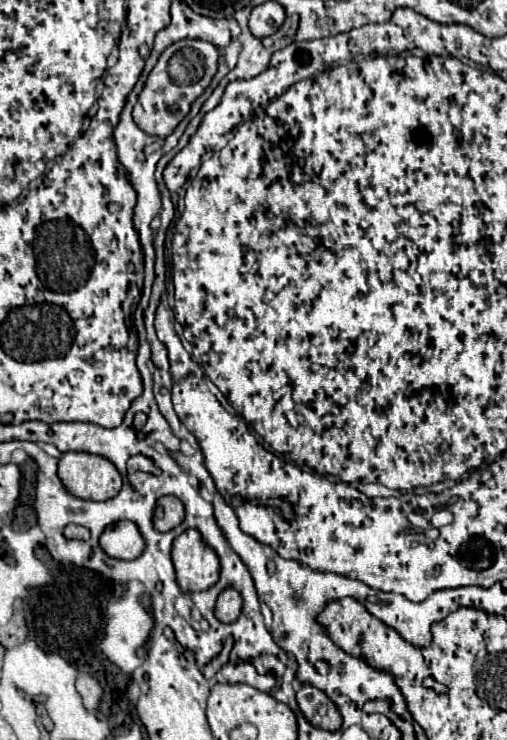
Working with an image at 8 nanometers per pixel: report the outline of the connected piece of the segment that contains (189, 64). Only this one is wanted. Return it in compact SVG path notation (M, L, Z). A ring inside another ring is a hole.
M182 39L172 43L158 59L154 69L150 71L144 89L138 95L138 103L134 105L132 117L134 123L148 135L166 137L174 131L174 127L188 115L190 105L196 97L204 93L210 85L218 67L218 49L200 39Z

